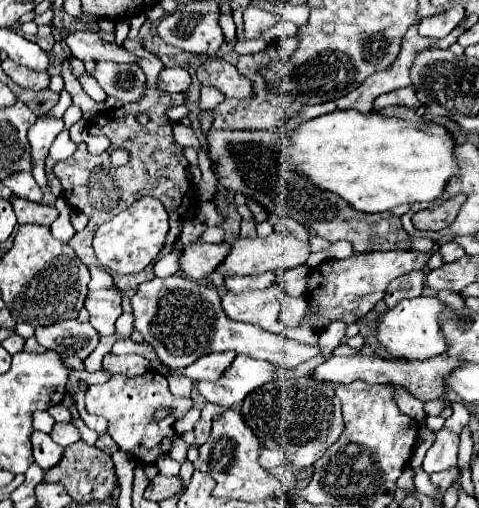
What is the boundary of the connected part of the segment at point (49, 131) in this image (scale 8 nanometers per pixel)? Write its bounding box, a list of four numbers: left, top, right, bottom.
[29,114,65,190]

